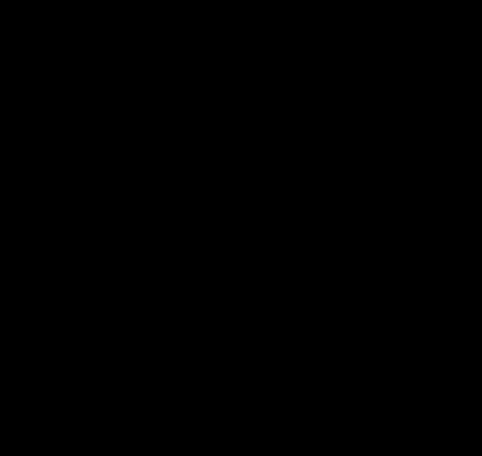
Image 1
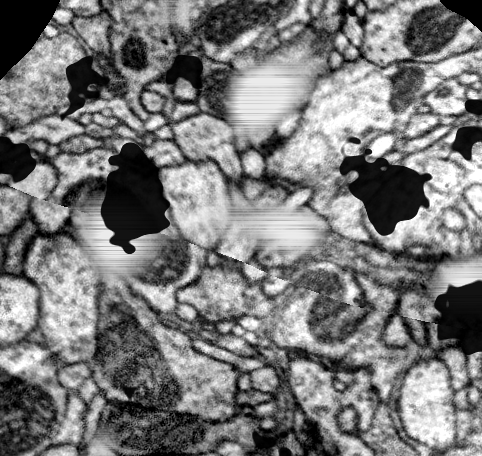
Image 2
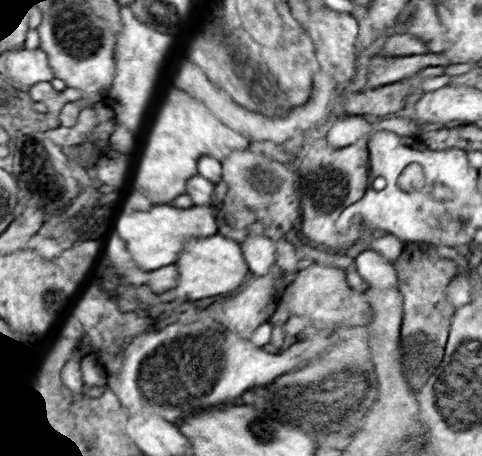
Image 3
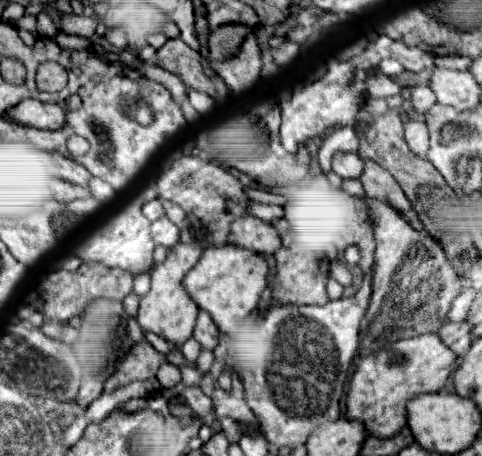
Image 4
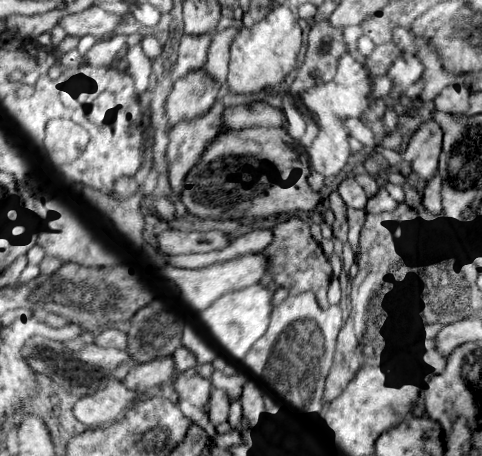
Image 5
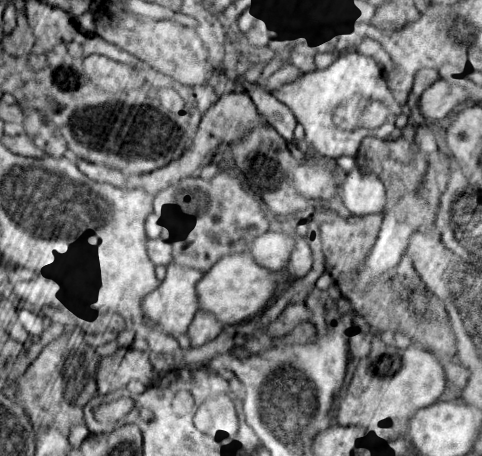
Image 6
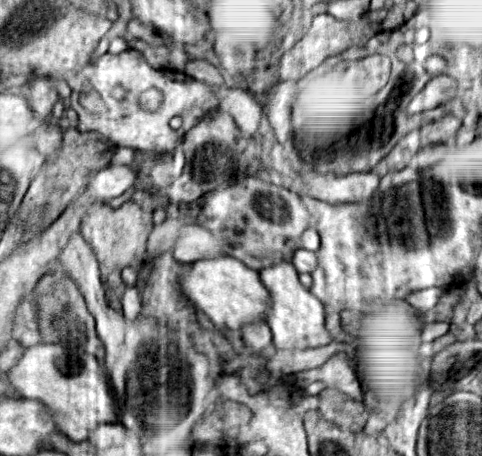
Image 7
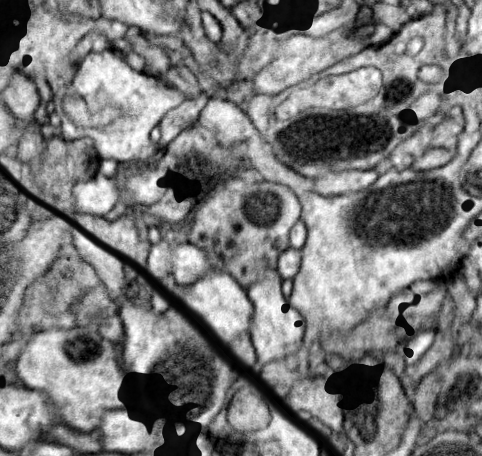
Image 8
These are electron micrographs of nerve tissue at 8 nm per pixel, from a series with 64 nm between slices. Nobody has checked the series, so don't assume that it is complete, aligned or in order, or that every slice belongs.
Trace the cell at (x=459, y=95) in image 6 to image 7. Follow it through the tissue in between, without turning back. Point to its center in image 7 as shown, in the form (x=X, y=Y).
(x=41, y=96)

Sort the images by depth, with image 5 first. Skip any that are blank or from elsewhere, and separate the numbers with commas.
5, 2, 4, 3, 7, 8, 6

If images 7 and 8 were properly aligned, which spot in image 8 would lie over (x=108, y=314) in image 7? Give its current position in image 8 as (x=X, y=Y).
(x=133, y=304)

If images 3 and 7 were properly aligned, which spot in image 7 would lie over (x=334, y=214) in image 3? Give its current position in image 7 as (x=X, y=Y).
(x=188, y=169)

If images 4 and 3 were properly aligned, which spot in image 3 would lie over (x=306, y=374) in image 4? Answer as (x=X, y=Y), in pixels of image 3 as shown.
(x=183, y=371)

